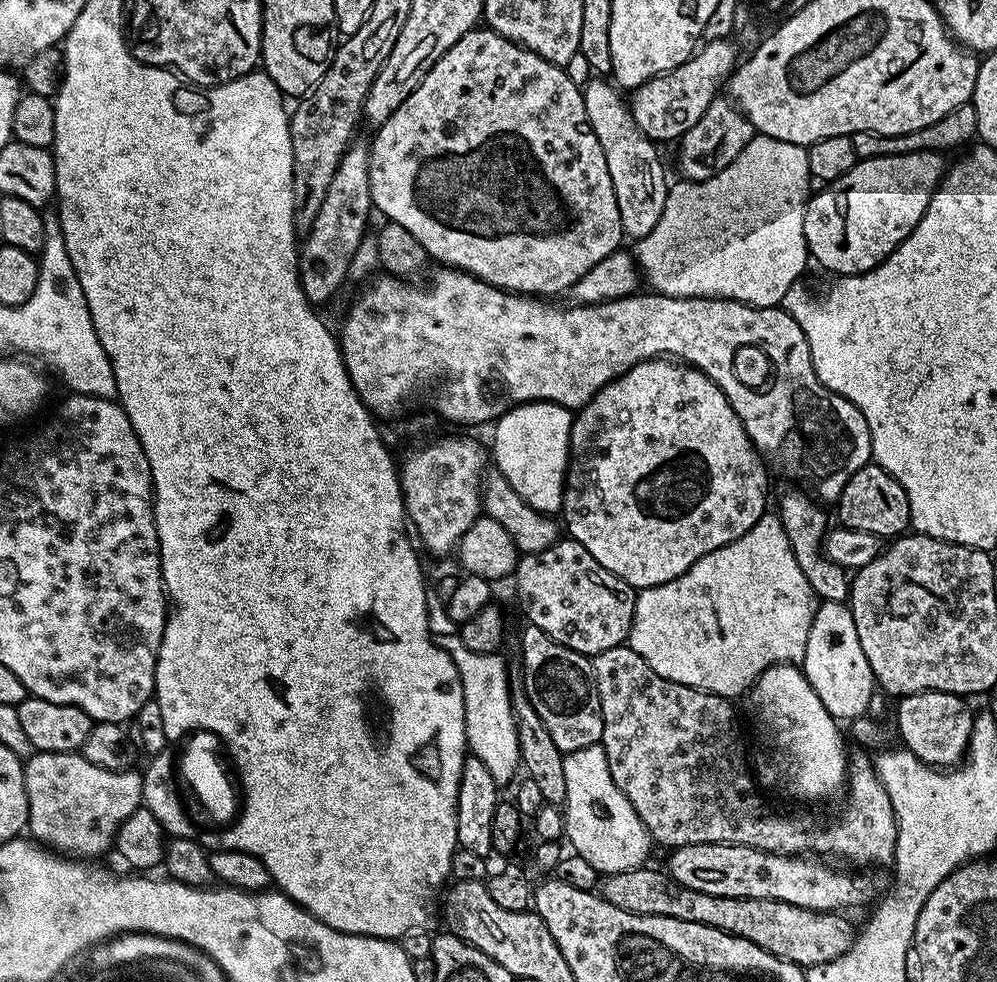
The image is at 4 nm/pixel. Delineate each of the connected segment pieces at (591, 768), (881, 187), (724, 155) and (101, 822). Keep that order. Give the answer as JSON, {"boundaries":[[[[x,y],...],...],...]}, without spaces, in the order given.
{"boundaries":[[[[603,744],[567,753],[564,769],[567,800],[564,830],[567,843],[572,843],[571,851],[586,858],[599,874],[641,867],[647,861],[644,859],[648,856],[648,847],[653,847],[654,841],[634,806],[630,806],[626,794],[622,794],[614,778],[610,778]]],[[[907,152],[897,156],[875,156],[869,160],[861,159],[842,178],[827,181],[821,192],[811,193],[806,214],[804,233],[808,243],[808,255],[816,260],[833,277],[857,276],[874,270],[891,252],[897,248],[918,226],[926,206],[930,202],[937,184],[944,178],[945,157],[939,152]]],[[[717,98],[710,102],[706,114],[686,130],[686,134],[678,141],[680,147],[680,172],[685,181],[709,180],[716,172],[726,170],[738,154],[751,142],[754,135],[752,123],[744,117],[744,113],[728,98]]],[[[36,752],[27,757],[24,785],[28,799],[27,831],[33,832],[31,835],[39,843],[72,858],[100,856],[107,848],[109,851],[122,822],[144,802],[139,771],[111,772],[94,766],[80,752]]]]}

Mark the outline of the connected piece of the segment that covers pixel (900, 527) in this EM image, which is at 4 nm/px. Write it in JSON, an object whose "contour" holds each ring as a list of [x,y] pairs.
{"contour":[[[875,462],[862,466],[862,470],[855,472],[846,482],[846,486],[842,486],[838,507],[840,507],[839,523],[843,527],[866,530],[881,538],[895,538],[907,533],[912,522],[912,511],[906,498],[906,490]]]}

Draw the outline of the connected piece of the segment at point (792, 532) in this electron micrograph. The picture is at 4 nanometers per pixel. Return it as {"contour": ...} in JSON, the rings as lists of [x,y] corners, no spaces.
{"contour":[[[800,492],[786,493],[781,498],[778,509],[780,525],[786,530],[786,538],[790,538],[794,558],[798,558],[798,566],[802,566],[802,574],[806,574],[806,582],[810,582],[817,598],[821,601],[845,603],[852,595],[849,569],[830,562],[825,556],[824,542],[830,531],[830,523],[828,524],[828,516],[824,513],[825,505],[809,496],[803,496]]]}

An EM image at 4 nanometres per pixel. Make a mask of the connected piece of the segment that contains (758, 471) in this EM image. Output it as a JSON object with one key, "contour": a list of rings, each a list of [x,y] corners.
{"contour":[[[672,358],[643,360],[622,373],[618,379],[602,386],[602,390],[598,390],[598,394],[594,394],[590,402],[586,402],[575,413],[570,434],[570,459],[566,473],[562,524],[567,535],[586,546],[586,550],[590,550],[590,554],[594,554],[594,558],[602,562],[606,570],[610,570],[610,574],[622,578],[637,590],[653,588],[686,574],[686,570],[690,570],[690,566],[694,566],[698,558],[742,538],[742,534],[746,534],[750,526],[763,518],[767,509],[764,507],[768,504],[768,472],[764,469],[764,463],[765,457],[752,445],[734,406],[730,406],[726,394],[722,394],[720,387],[705,372]]]}

